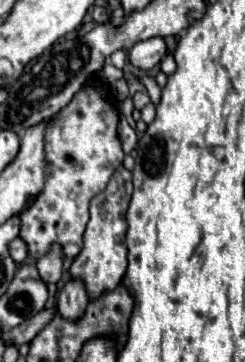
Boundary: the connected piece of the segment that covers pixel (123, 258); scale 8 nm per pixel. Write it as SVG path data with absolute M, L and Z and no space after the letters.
M120 166L110 178L106 190L96 194L90 202L90 222L84 232L84 248L70 266L70 274L86 284L88 296L96 298L106 290L114 290L128 268L128 248L126 248L126 210L132 194L132 174Z

